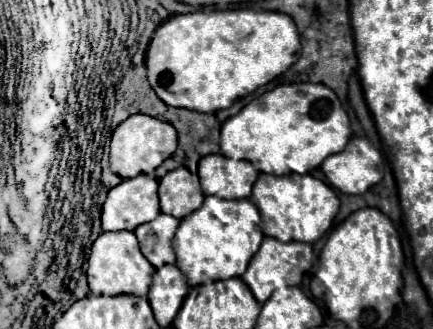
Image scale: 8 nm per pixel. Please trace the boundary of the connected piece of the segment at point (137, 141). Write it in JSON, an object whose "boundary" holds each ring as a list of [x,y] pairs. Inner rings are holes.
{"boundary":[[[135,114],[117,126],[111,138],[111,170],[121,178],[135,178],[137,174],[153,174],[177,148],[177,130],[163,120]]]}

